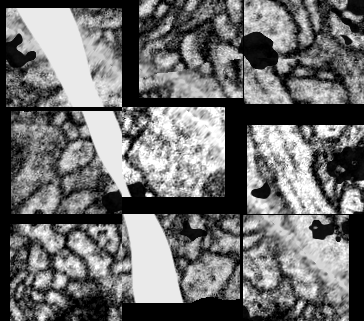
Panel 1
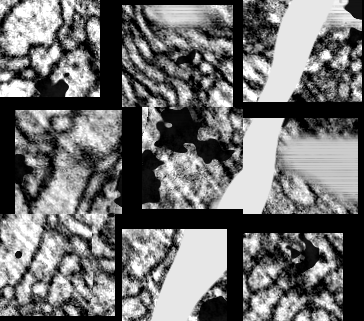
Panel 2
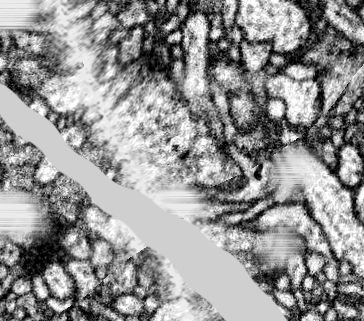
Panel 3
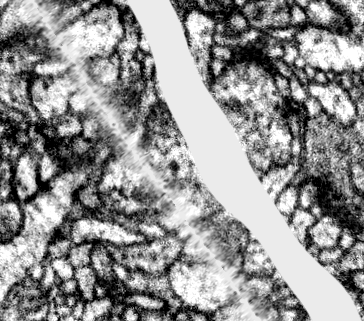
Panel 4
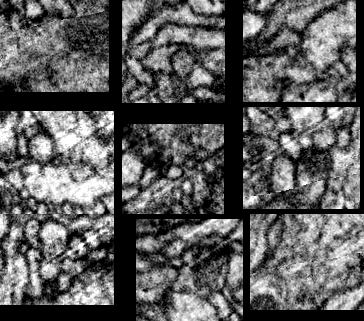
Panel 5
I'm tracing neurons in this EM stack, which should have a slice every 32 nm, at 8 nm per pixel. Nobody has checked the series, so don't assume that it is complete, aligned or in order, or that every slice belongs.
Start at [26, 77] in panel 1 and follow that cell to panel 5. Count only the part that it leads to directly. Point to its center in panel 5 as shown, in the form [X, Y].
[41, 148]

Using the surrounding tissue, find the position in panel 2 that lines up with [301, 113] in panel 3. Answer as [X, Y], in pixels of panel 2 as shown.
[30, 125]

